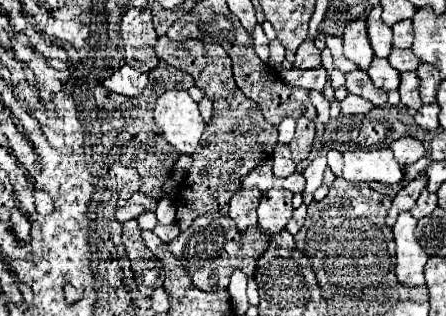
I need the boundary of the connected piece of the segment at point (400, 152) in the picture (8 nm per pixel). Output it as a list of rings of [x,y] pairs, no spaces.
[[[400,137],[400,139],[396,139],[396,141],[390,143],[390,149],[394,151],[394,157],[396,157],[396,161],[402,167],[418,161],[426,153],[424,145],[418,139],[414,139],[414,137]]]

